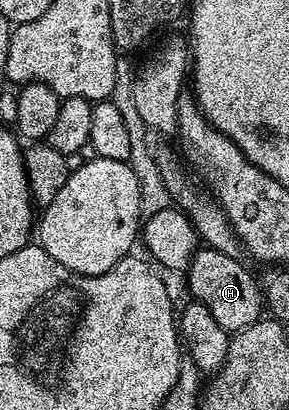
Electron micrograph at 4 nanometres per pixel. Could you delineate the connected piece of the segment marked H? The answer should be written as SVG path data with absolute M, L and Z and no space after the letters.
M208 248L198 249L189 262L187 271L187 290L192 301L201 302L215 318L215 322L228 332L245 330L258 321L263 314L263 290L249 275L244 261L223 256Z

